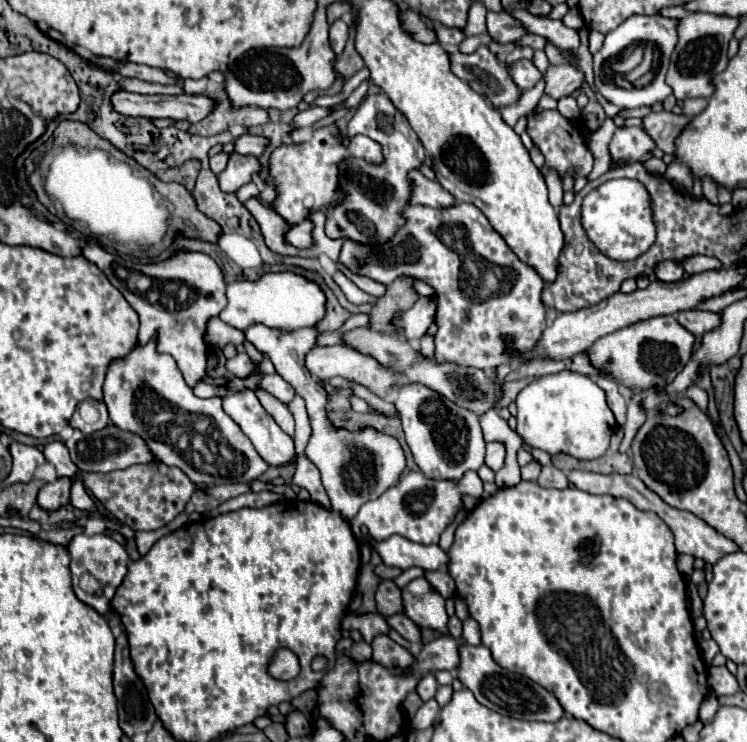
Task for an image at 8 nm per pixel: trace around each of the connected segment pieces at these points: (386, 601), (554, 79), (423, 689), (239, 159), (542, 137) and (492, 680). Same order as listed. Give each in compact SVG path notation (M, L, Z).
M381 580L377 586L377 610L381 616L391 616L397 612L403 612L403 598L401 598L401 588L393 580Z
M571 64L549 66L547 72L543 72L543 80L545 80L545 94L559 100L561 96L569 96L581 88L583 72L575 70Z
M427 674L421 678L421 682L417 684L417 694L423 698L423 700L429 700L433 698L437 692L437 680L433 674Z
M231 152L227 168L217 176L219 186L223 192L235 192L243 184L251 182L253 172L259 172L259 170L261 170L261 166L255 156L241 156L237 152Z
M547 110L547 112L541 112L537 116L529 116L527 132L533 138L533 142L539 146L543 156L545 156L545 166L541 168L543 174L547 174L549 168L557 168L561 176L565 172L569 172L569 170L575 170L577 176L587 176L591 172L591 168L593 168L591 150L583 142L583 138L575 132L573 124L567 118L563 118L557 110Z
M461 642L459 646L459 666L457 666L457 678L461 680L461 684L465 688L469 688L473 692L473 696L487 708L511 716L511 718L521 718L521 720L543 720L543 722L557 722L563 716L563 708L557 702L557 698L547 692L545 688L541 688L539 684L535 684L533 680L509 672L505 668L501 668L489 648L481 646L471 646Z

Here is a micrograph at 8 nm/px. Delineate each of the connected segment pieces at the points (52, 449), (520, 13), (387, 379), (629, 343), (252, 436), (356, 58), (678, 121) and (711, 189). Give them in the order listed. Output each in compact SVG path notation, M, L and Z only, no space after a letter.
M59 440L49 442L49 444L45 446L43 454L45 454L45 458L55 466L57 476L67 476L67 478L75 480L77 466L71 462L69 452L67 452L67 448L65 448L65 444L63 444L63 442L59 442Z
M511 8L507 10L515 20L521 22L521 26L529 32L529 34L539 34L545 36L553 46L563 48L563 50L577 50L579 46L579 36L575 30L569 30L561 20L551 20L551 18L537 18L531 16L527 10L523 8Z
M343 344L325 346L325 348L313 346L313 348L305 354L305 366L307 366L307 370L311 372L311 376L313 376L315 380L325 380L325 378L331 378L331 376L343 376L343 378L347 378L347 380L353 380L353 382L357 382L357 384L369 388L371 392L375 392L375 394L381 396L381 398L385 398L385 396L395 388L395 384L397 384L397 376L395 376L391 370L387 370L385 366L381 366L375 358L363 356L363 354L351 350L351 348L343 346Z
M655 316L631 326L625 326L613 334L601 336L589 350L587 358L593 368L601 374L609 374L619 380L621 386L631 392L657 388L663 390L667 384L675 380L675 376L685 368L689 358L693 356L695 336L687 332L673 316Z
M245 390L245 392L237 392L231 396L223 398L223 410L237 422L237 426L243 430L243 434L253 442L255 450L259 452L259 456L271 464L271 466L281 466L285 462L293 462L295 456L295 448L293 448L293 440L291 436L287 436L277 422L265 412L265 408L261 406L259 398L255 396L253 390Z
M351 26L345 50L341 52L341 56L335 56L335 60L333 60L333 68L345 78L351 78L355 72L359 72L363 68L363 58L357 54L357 50L353 46L353 36L355 36L355 28Z
M651 112L649 116L643 118L643 128L645 132L649 132L651 140L655 142L655 146L659 150L663 150L665 154L673 154L675 150L675 136L681 134L681 130L687 126L691 118L683 116L683 114L673 114L673 112Z
M711 178L703 180L703 196L709 200L709 204L719 204L719 200L717 200L717 184Z

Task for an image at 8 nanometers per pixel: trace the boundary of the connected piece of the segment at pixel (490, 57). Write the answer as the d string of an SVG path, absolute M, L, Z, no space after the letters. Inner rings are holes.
M481 44L473 54L453 50L449 52L449 60L451 72L465 82L479 82L483 94L493 102L493 106L509 106L519 98L521 90L513 84L509 72L487 46Z

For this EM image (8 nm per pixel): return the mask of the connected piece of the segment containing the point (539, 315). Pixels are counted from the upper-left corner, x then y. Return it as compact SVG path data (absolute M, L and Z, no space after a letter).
M453 202L449 208L429 208L429 206L407 206L405 224L393 234L393 240L385 244L357 244L355 240L345 240L341 248L339 262L353 274L367 276L375 282L389 286L395 278L407 276L421 280L435 290L437 312L435 324L435 362L437 364L461 364L461 368L497 368L507 362L503 354L503 338L507 336L511 344L527 352L539 340L545 330L545 308L541 304L541 290L545 282L537 276L535 268L529 268L515 252L505 244L501 234L489 224L485 214L469 202Z

